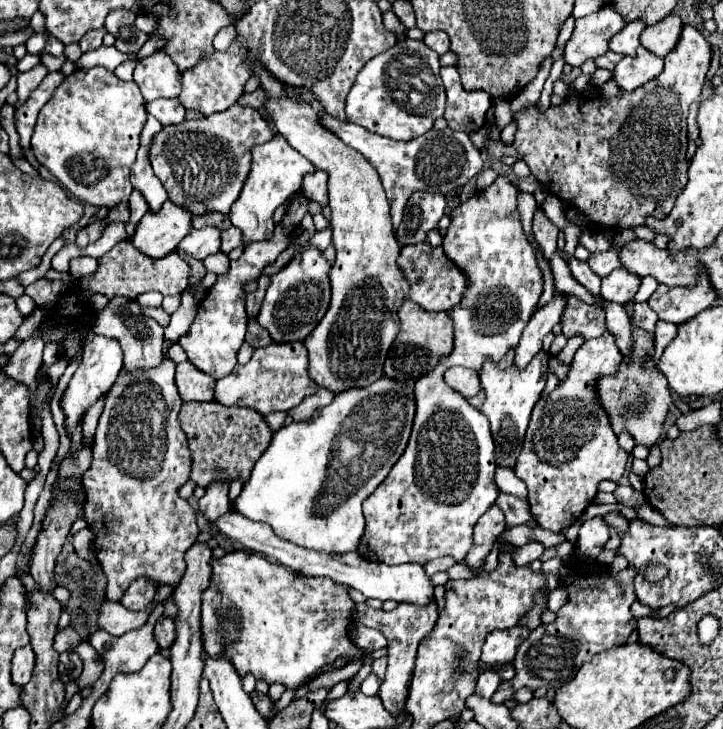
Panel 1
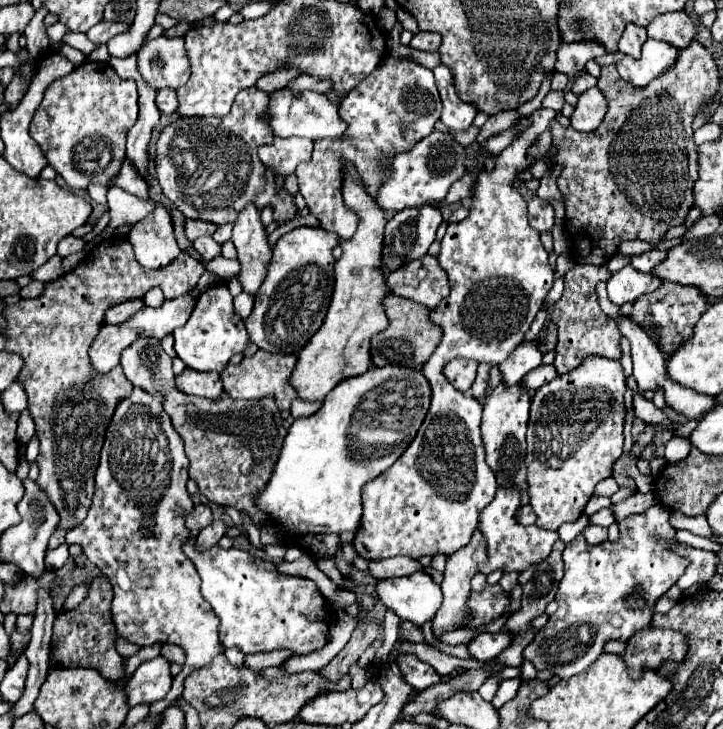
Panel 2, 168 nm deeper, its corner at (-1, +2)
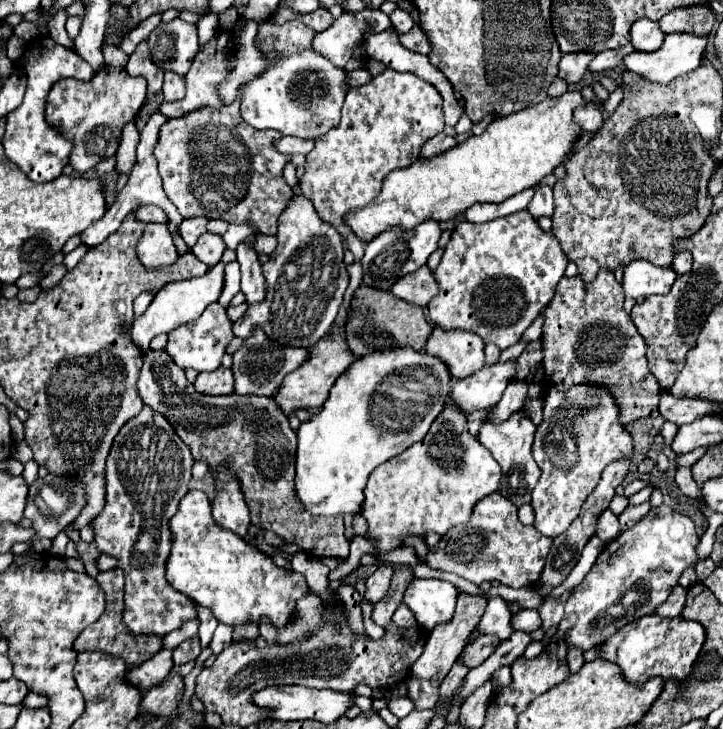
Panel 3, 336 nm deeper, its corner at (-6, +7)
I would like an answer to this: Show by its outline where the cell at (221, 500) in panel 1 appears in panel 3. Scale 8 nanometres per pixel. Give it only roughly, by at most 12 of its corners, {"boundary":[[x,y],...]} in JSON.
{"boundary":[[190,490],[170,520],[166,580],[218,622],[280,628],[302,574],[214,524]]}

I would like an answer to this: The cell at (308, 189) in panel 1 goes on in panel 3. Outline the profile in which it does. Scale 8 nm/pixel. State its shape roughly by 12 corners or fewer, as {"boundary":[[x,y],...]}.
{"boundary":[[384,70],[348,92],[300,178],[354,264],[333,323],[345,325],[364,244],[342,222],[386,174],[442,130],[442,96]]}

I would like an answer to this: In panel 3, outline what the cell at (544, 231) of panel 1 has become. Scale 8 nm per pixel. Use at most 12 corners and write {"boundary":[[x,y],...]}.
{"boundary":[[538,186],[528,204],[534,218],[552,216],[554,198],[550,186]]}

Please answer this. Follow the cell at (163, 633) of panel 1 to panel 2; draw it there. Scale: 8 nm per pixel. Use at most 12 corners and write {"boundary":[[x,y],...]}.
{"boundary":[[163,643],[161,655],[171,663],[185,663],[185,651]]}

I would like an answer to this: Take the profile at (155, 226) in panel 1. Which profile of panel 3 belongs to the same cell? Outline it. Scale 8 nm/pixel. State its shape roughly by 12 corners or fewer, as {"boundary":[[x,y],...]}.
{"boundary":[[146,224],[138,258],[148,270],[176,262],[166,224]]}

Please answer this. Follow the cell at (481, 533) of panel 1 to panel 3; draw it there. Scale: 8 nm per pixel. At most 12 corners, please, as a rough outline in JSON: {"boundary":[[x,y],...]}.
{"boundary":[[460,594],[454,618],[430,632],[406,678],[414,710],[438,688],[486,608]]}

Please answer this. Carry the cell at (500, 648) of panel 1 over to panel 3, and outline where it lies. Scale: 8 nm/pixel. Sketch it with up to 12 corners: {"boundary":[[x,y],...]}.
{"boundary":[[490,634],[476,638],[458,656],[476,668],[494,652],[500,640]]}

